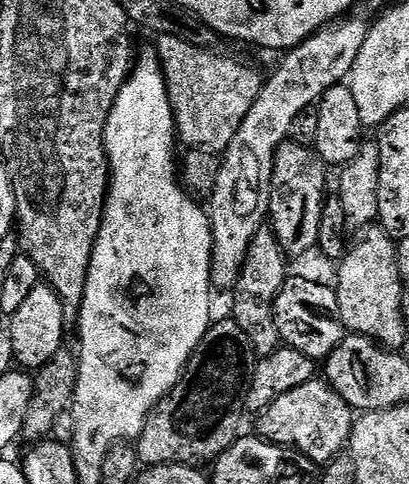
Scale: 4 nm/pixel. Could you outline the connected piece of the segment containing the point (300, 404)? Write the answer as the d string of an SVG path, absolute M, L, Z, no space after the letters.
M312 380L273 400L273 404L269 404L269 408L258 415L257 422L259 438L279 448L292 446L300 450L309 461L326 464L340 457L350 443L353 411L329 386L322 381Z

